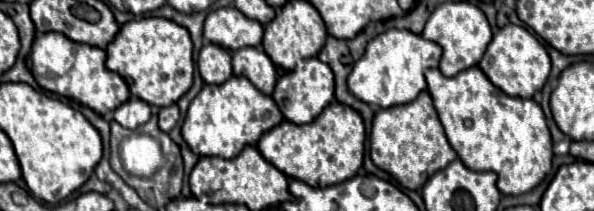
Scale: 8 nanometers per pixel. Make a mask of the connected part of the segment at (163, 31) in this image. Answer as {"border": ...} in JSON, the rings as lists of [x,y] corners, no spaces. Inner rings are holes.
{"border":[[[144,17],[140,21],[128,21],[120,27],[118,35],[112,39],[112,43],[106,47],[108,59],[106,59],[106,67],[114,73],[118,73],[120,77],[124,77],[124,81],[130,87],[130,93],[142,101],[146,101],[148,105],[156,105],[156,107],[168,107],[172,103],[176,103],[190,87],[192,87],[192,73],[194,73],[194,61],[192,61],[192,41],[190,41],[190,33],[176,25],[174,21],[168,19],[160,19],[160,17]]]}

